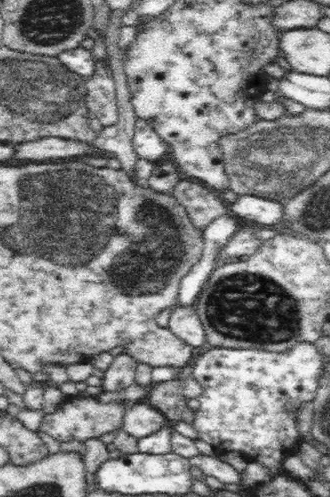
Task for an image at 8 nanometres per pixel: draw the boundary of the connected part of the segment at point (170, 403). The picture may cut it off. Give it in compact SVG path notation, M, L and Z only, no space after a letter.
M180 378L151 382L147 387L144 402L167 417L168 422L183 421L192 424L196 411L187 405L188 398L183 395L183 380Z

